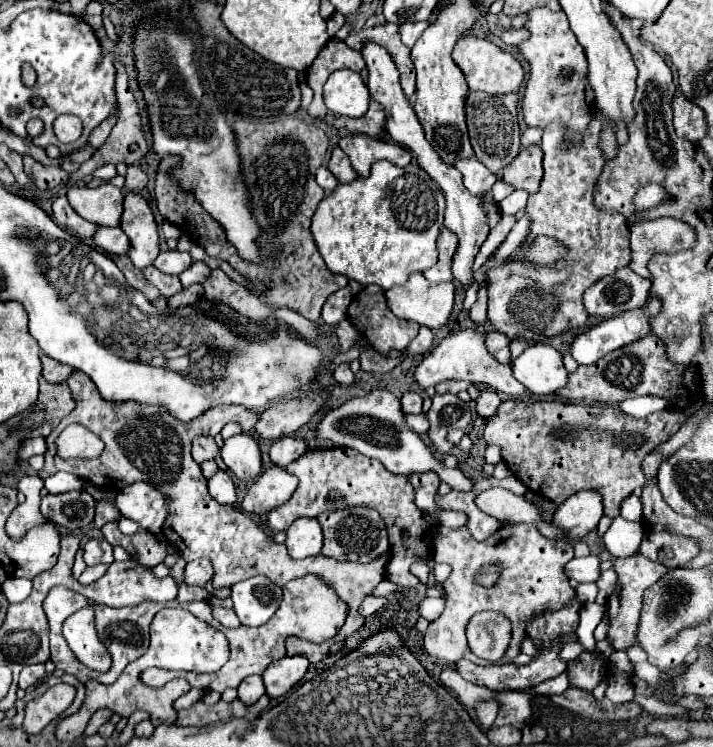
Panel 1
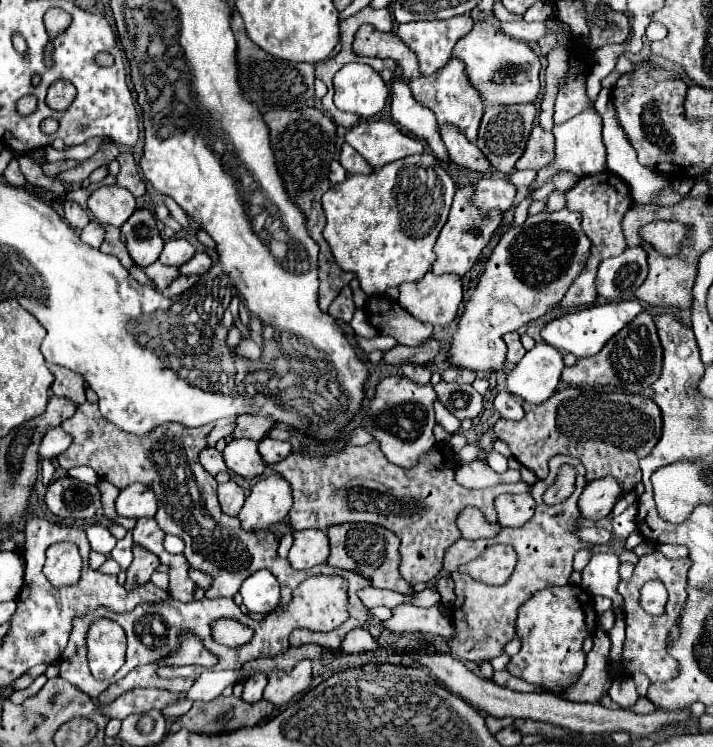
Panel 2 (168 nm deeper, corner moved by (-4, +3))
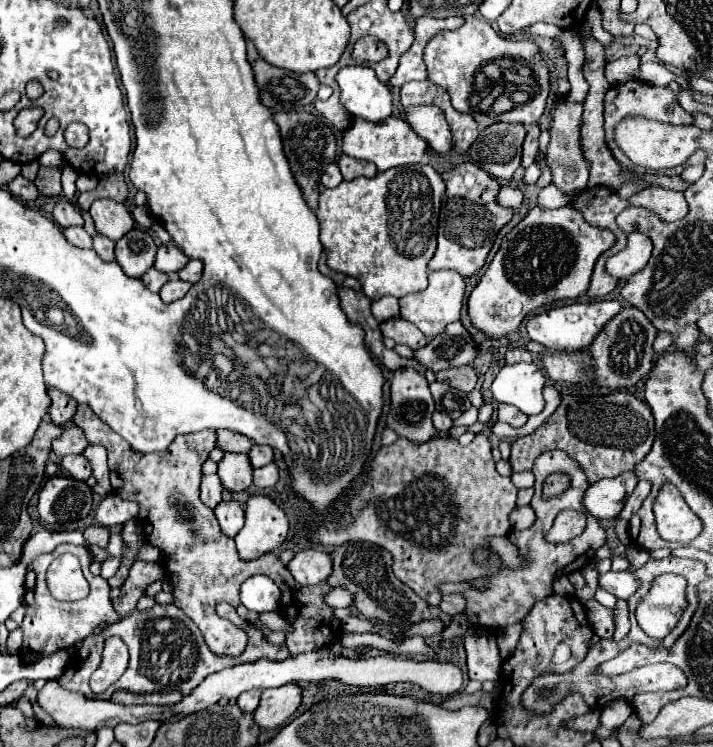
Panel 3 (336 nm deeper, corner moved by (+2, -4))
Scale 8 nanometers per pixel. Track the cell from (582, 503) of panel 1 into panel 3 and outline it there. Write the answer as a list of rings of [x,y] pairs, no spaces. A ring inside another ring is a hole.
[[[632,471],[622,473],[616,479],[602,479],[598,483],[592,483],[590,489],[584,493],[582,505],[598,521],[614,519],[624,507],[624,501],[632,493],[636,483],[638,479]]]

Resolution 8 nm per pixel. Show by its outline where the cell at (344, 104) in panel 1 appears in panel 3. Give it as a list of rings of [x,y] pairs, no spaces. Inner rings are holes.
[[[344,67],[336,75],[340,105],[354,117],[382,121],[392,113],[392,95],[370,67]]]

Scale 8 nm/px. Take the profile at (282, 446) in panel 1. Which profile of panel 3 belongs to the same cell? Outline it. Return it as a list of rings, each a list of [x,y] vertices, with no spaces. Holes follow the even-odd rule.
[[[254,445],[254,447],[250,449],[248,457],[250,457],[252,467],[264,467],[264,465],[272,463],[274,453],[272,453],[272,447],[268,447],[268,445]]]

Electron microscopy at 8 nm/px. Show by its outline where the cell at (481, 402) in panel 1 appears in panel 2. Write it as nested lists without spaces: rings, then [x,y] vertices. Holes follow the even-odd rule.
[[[506,390],[494,398],[494,408],[500,412],[502,418],[508,418],[508,420],[522,420],[524,418],[522,404],[518,402],[518,398],[514,398],[514,394],[510,394]]]

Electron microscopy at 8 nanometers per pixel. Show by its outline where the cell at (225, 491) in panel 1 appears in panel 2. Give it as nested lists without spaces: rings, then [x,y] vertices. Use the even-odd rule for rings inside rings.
[[[226,482],[218,486],[218,502],[228,516],[238,516],[244,506],[244,492],[236,482]]]

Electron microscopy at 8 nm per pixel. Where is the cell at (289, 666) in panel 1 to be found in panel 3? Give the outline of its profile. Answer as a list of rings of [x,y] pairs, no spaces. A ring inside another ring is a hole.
[[[296,683],[266,689],[262,691],[260,705],[254,711],[254,719],[264,729],[280,727],[298,709],[300,701],[302,701],[302,689]]]

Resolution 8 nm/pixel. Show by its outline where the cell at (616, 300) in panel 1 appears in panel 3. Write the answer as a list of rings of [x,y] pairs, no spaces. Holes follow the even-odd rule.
[[[630,233],[626,247],[606,261],[608,275],[614,277],[618,285],[622,285],[624,281],[628,281],[628,277],[632,277],[648,265],[650,253],[652,241],[642,233]]]

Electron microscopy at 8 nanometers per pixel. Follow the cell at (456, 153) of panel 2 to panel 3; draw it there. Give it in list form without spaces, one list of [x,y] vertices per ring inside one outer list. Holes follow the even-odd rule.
[[[420,105],[406,111],[406,117],[410,121],[410,127],[418,137],[428,141],[428,145],[440,153],[446,155],[454,149],[452,145],[452,131],[448,129],[448,123],[444,119],[444,113],[436,105]]]

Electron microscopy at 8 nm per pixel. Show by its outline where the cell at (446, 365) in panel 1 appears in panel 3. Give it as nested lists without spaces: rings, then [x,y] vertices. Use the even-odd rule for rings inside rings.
[[[564,205],[560,209],[540,209],[534,207],[530,213],[516,225],[512,227],[502,243],[498,253],[494,255],[492,263],[488,265],[486,273],[474,287],[474,291],[468,297],[468,317],[472,325],[486,337],[486,339],[502,339],[510,333],[514,333],[520,323],[530,315],[536,313],[544,305],[552,305],[558,301],[568,301],[576,299],[588,289],[590,275],[594,269],[596,259],[614,245],[614,235],[606,229],[596,229],[584,221],[580,211],[572,209],[570,205]]]

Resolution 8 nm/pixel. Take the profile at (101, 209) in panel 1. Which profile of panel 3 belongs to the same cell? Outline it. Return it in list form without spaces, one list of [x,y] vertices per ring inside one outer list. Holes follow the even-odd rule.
[[[112,199],[94,201],[90,207],[90,215],[92,215],[96,231],[112,241],[118,241],[134,225],[134,219],[130,211],[126,209],[126,205],[116,203]]]

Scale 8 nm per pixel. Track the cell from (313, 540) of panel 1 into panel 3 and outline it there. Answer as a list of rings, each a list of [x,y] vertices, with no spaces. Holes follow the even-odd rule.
[[[300,549],[288,563],[288,571],[300,585],[316,585],[332,573],[332,559],[320,549]]]

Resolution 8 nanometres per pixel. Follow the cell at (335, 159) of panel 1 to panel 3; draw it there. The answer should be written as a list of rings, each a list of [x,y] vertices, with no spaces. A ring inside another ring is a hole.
[[[340,155],[340,157],[338,157],[338,167],[340,167],[344,179],[374,177],[374,175],[376,175],[376,167],[374,167],[372,163],[358,161],[358,159],[352,159],[352,157],[348,157],[348,155]]]

